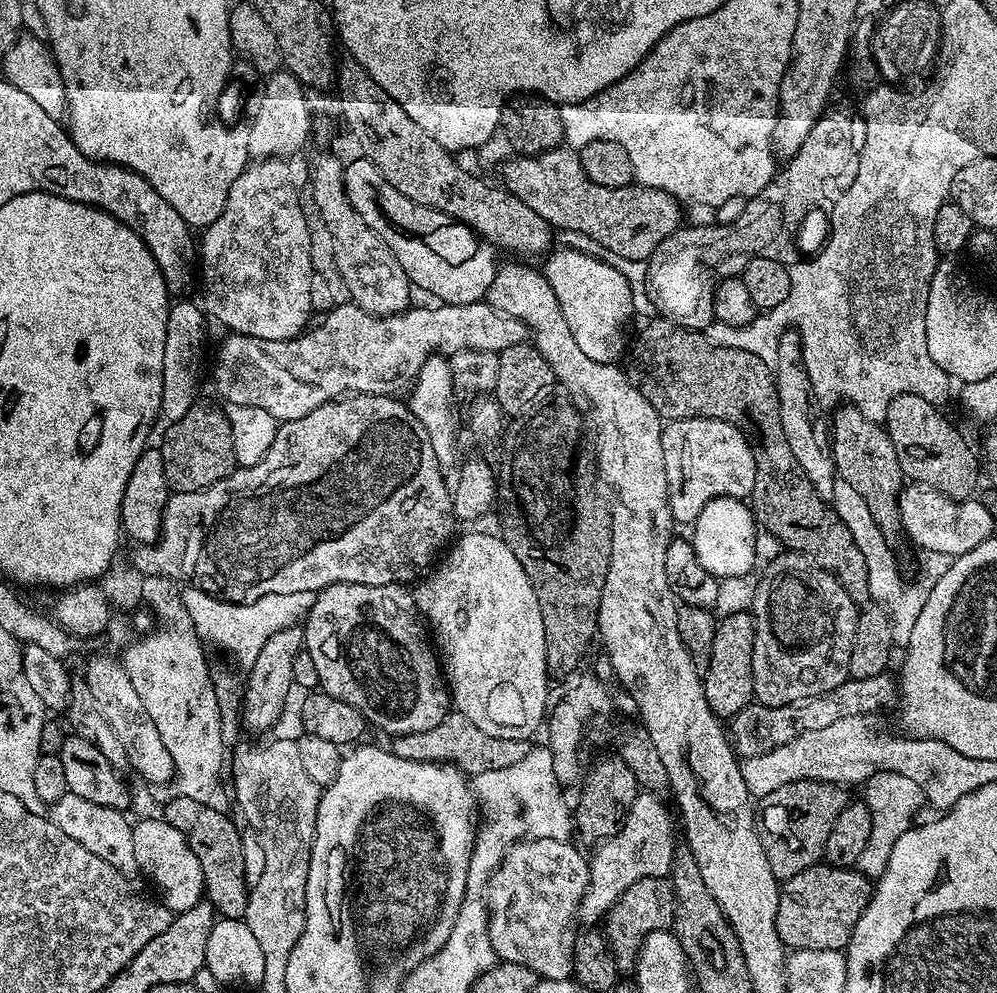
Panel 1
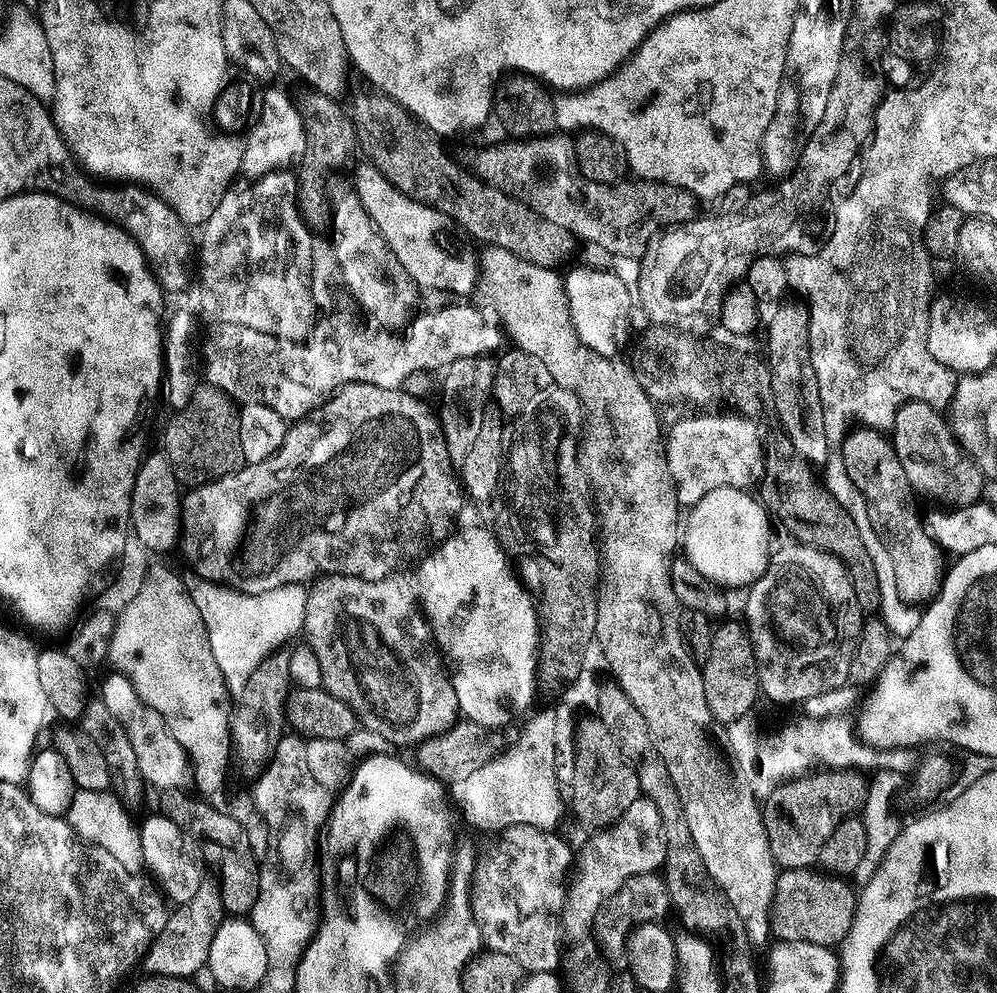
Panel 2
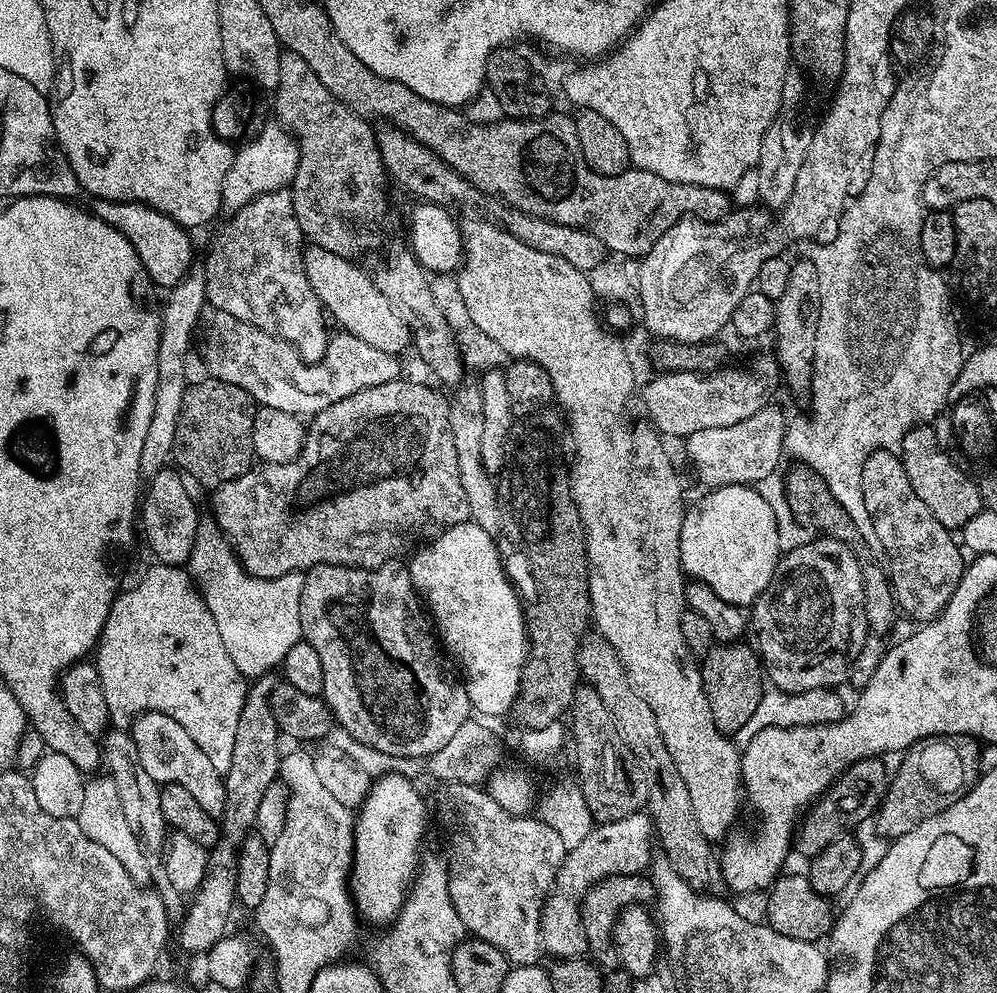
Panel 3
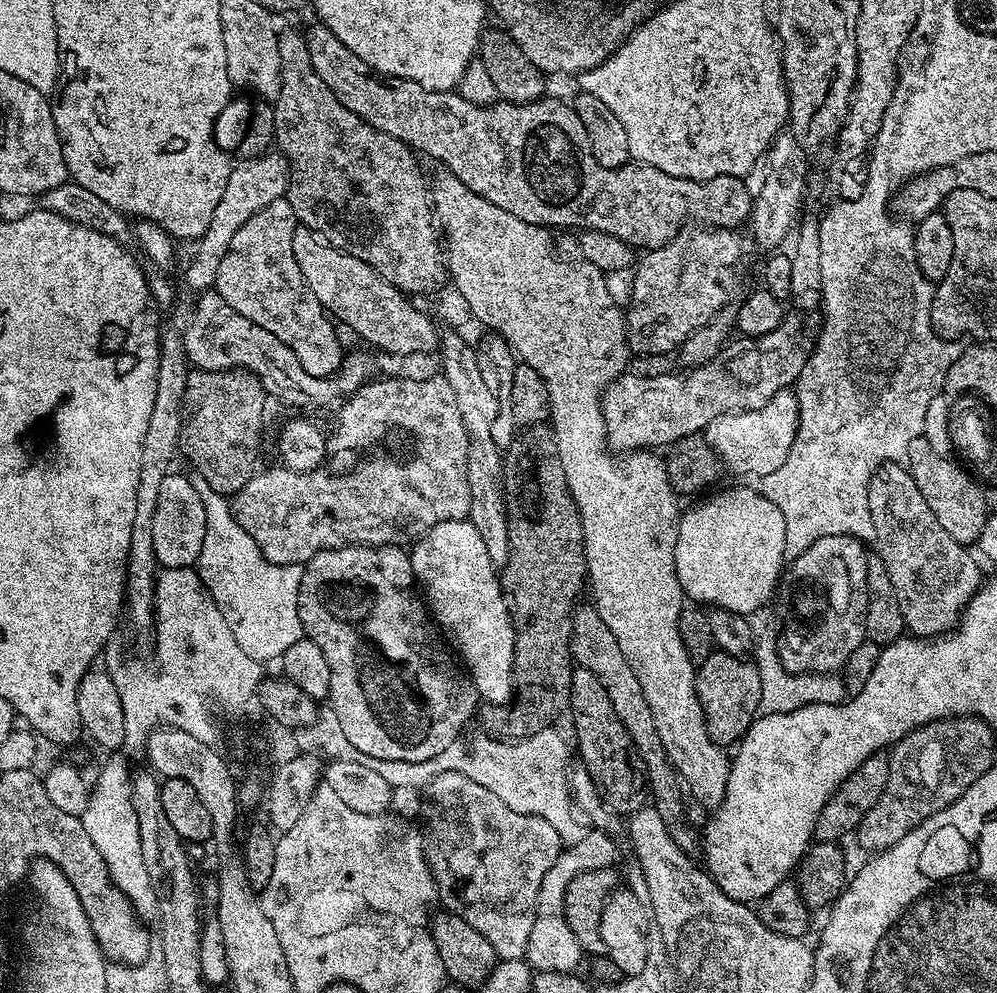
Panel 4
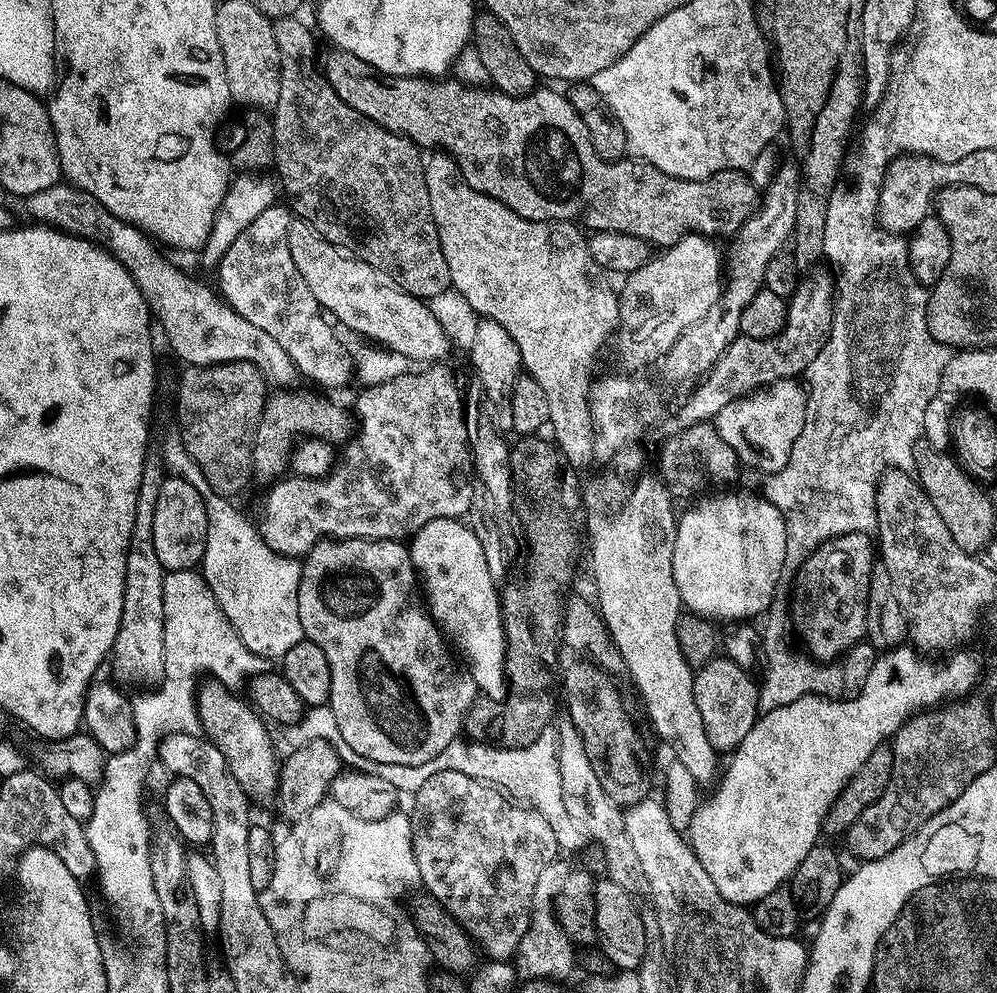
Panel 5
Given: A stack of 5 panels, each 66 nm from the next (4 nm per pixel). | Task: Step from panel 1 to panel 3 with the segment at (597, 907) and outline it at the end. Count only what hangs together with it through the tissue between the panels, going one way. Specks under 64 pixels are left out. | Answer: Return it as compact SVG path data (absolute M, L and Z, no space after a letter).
M647 811L631 812L626 818L597 823L578 846L566 852L552 890L540 911L540 942L545 953L556 960L578 960L587 953L586 934L582 934L580 900L598 882L611 876L645 871L654 852L652 817Z

